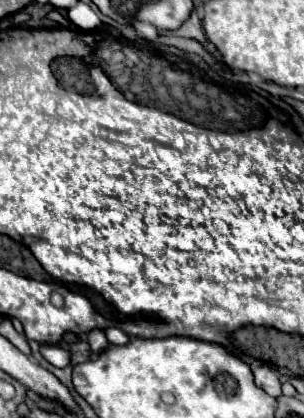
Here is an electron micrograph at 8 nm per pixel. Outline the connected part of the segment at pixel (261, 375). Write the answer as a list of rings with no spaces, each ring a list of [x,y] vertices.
[[[261,364],[261,366],[257,366],[257,368],[253,370],[253,374],[255,374],[255,384],[257,384],[259,388],[263,388],[263,390],[265,390],[267,394],[271,394],[273,398],[281,396],[281,378],[279,378],[279,374],[275,372],[273,366]]]

